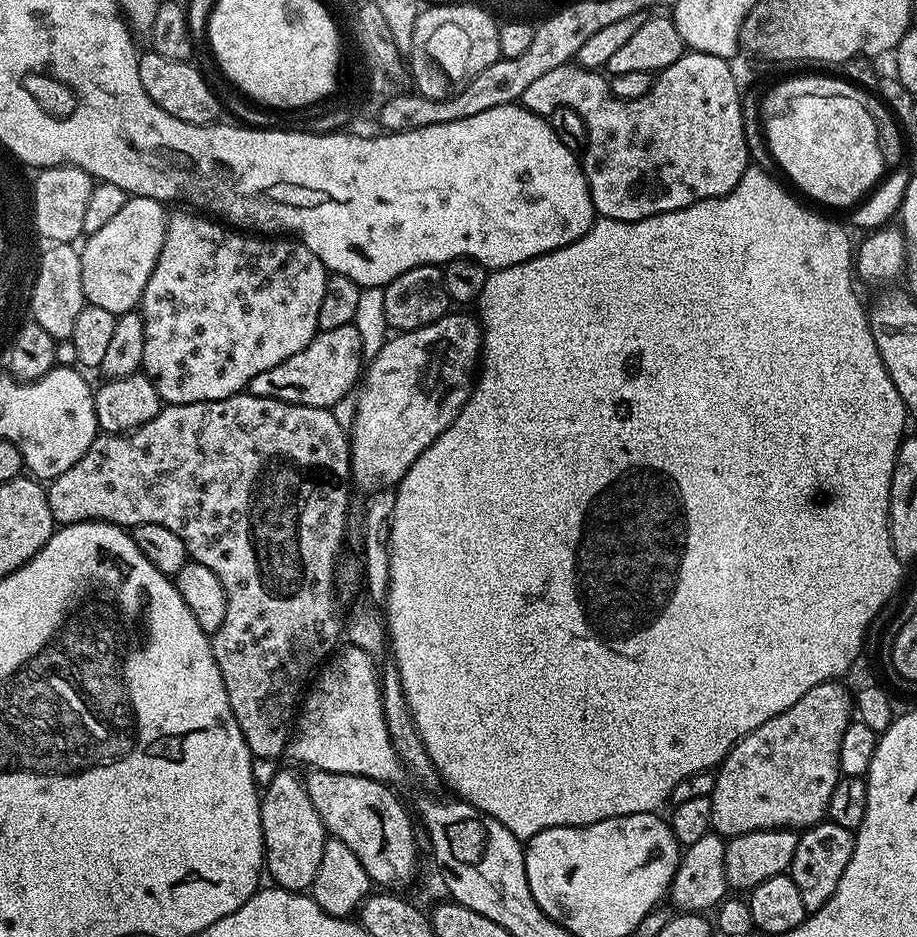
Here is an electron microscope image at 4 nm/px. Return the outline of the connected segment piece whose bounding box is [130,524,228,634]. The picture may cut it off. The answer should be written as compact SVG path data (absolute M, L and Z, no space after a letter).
M142 524L133 527L130 535L136 541L136 545L144 551L144 555L148 557L148 560L157 565L161 572L173 574L172 572L177 571L176 576L174 575L174 583L178 594L182 594L186 606L190 606L190 610L197 622L200 623L201 628L209 634L216 632L218 626L222 626L222 618L226 618L228 603L224 597L222 582L218 582L214 570L210 570L210 566L202 566L193 559L189 559L188 564L184 564L184 560L186 561L184 543L173 532L162 526Z

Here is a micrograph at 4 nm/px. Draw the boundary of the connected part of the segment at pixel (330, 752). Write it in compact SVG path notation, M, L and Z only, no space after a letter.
M346 648L345 652L337 651L311 681L298 708L300 733L294 736L294 748L296 744L297 752L304 754L315 769L324 772L350 772L355 776L369 776L371 780L393 782L392 780L402 776L402 768L396 761L396 751L392 748L387 723L384 721L381 685L377 669L374 670L372 666L373 657L360 648Z

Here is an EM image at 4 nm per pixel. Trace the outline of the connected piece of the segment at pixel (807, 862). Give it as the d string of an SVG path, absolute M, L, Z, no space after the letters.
M831 822L813 824L812 827L801 831L799 837L800 841L794 850L794 858L787 875L792 877L794 886L798 886L798 895L802 898L805 913L811 914L818 911L838 890L842 874L852 862L857 837L853 829L843 828Z

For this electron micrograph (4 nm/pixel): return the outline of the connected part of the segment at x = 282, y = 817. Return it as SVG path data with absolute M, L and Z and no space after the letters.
M280 772L269 782L265 792L263 789L260 825L264 835L264 863L267 875L268 872L272 875L271 883L288 892L303 893L311 889L314 874L318 874L318 862L322 862L326 829L299 775Z

